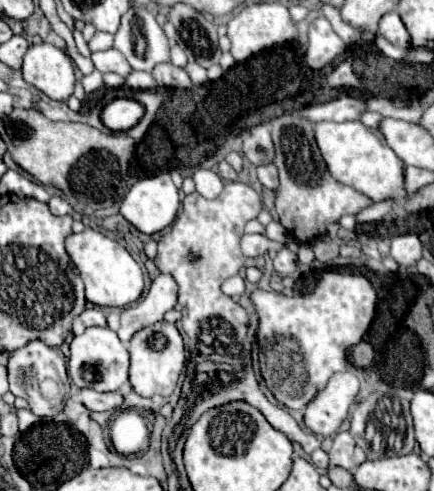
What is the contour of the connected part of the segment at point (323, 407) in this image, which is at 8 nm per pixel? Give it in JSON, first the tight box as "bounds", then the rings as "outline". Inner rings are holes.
{"bounds":[305,373,359,437],"outline":[[[335,373],[329,379],[327,387],[317,393],[317,397],[307,405],[305,425],[317,435],[331,437],[345,421],[349,405],[355,401],[357,391],[359,379],[353,373]]]}

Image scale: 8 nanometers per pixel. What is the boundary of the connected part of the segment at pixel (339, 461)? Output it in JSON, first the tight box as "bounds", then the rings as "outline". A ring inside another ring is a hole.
{"bounds":[329,431,355,471],"outline":[[[347,431],[337,433],[335,439],[333,439],[333,447],[329,451],[329,463],[331,465],[337,465],[337,467],[343,467],[347,471],[353,471],[355,469],[353,449],[355,449],[353,435],[347,433]]]}

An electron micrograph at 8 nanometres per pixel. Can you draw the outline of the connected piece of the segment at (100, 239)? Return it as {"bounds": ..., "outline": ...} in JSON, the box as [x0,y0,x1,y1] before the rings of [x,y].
{"bounds":[65,229,143,307],"outline":[[[85,229],[83,233],[71,233],[65,239],[65,247],[83,279],[85,297],[89,303],[99,307],[127,307],[139,299],[143,291],[143,271],[129,251],[113,237],[101,231]]]}

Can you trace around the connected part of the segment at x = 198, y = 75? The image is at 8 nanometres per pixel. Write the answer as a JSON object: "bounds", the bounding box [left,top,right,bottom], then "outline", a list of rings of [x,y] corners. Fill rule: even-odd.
{"bounds":[187,63,209,87],"outline":[[[189,63],[187,65],[187,73],[189,73],[189,77],[191,77],[191,81],[193,81],[195,87],[199,87],[199,85],[203,85],[203,83],[209,81],[207,79],[207,71],[201,65],[197,65],[197,63]]]}

